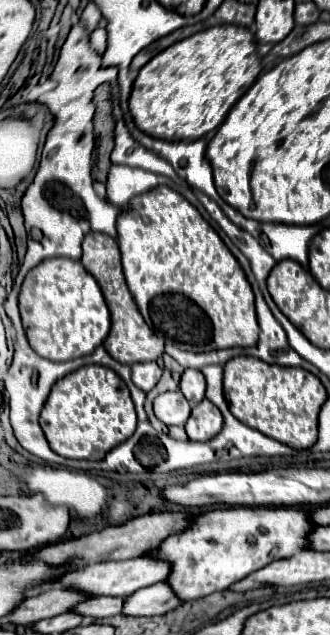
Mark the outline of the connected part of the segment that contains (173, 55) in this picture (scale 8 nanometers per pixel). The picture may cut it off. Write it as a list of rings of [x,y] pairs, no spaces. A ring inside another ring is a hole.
[[[213,26],[185,38],[147,62],[129,98],[135,126],[163,140],[197,140],[217,130],[233,104],[261,74],[253,34],[237,26]]]

